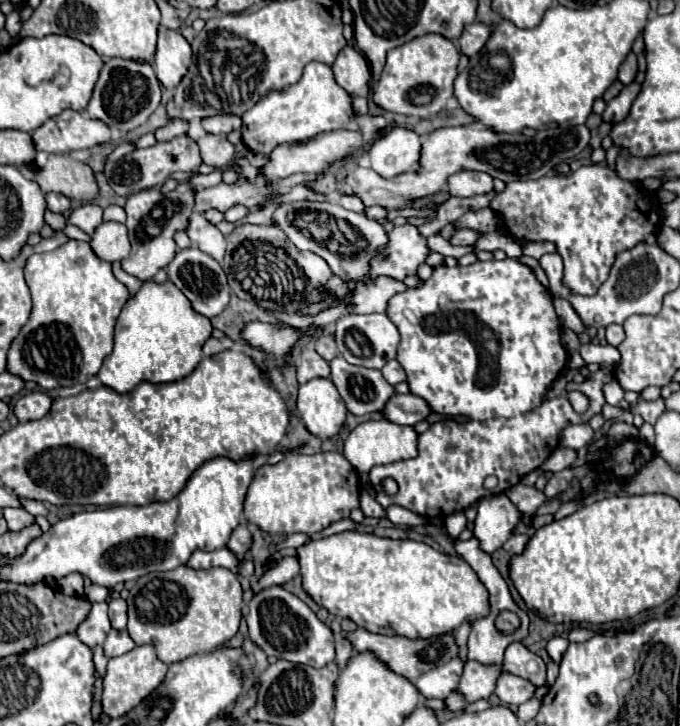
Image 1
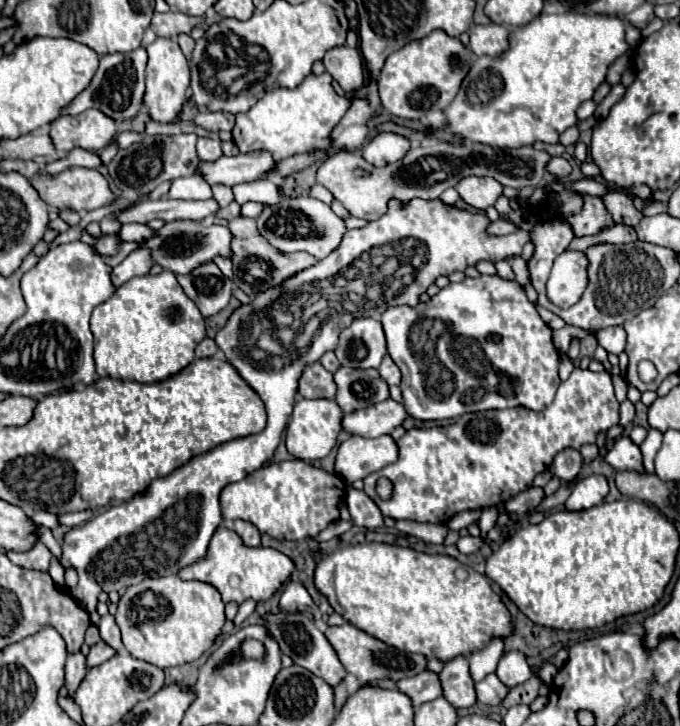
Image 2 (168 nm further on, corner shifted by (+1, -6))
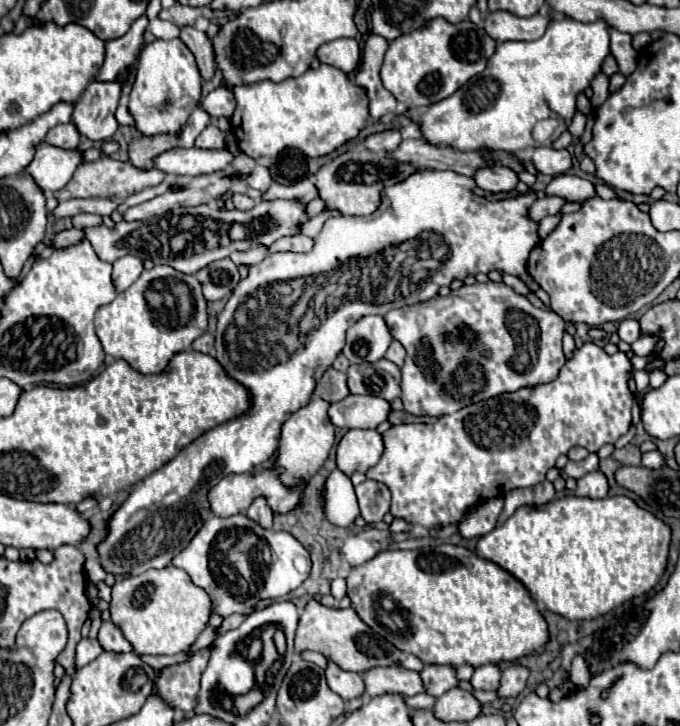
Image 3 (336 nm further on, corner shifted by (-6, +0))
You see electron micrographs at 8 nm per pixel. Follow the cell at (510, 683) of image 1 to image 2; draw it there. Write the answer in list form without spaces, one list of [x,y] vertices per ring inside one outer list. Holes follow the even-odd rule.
[[[496,673],[486,675],[482,681],[478,681],[474,685],[474,689],[476,689],[478,701],[480,703],[486,703],[486,705],[500,705],[500,701],[508,693],[508,687],[496,677]]]

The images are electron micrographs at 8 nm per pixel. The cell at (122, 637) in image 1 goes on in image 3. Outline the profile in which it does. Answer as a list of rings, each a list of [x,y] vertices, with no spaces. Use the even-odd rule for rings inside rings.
[[[81,639],[77,645],[77,667],[83,667],[87,663],[91,663],[95,657],[99,657],[103,653],[101,645],[97,645],[97,639]]]

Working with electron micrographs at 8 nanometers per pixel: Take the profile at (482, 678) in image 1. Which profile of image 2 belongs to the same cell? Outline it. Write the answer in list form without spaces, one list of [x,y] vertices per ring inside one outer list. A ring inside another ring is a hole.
[[[464,657],[446,663],[444,669],[438,673],[438,679],[442,683],[444,699],[456,709],[468,709],[476,703],[474,681],[470,679],[468,663]]]

